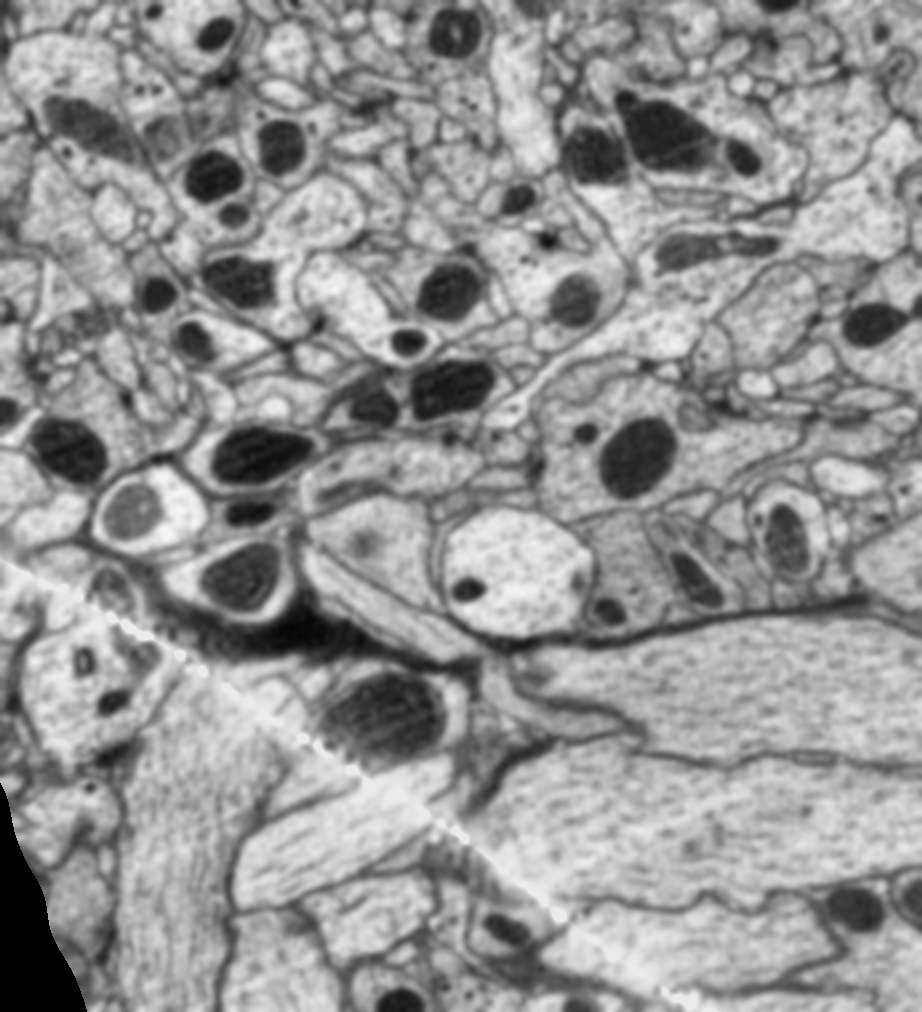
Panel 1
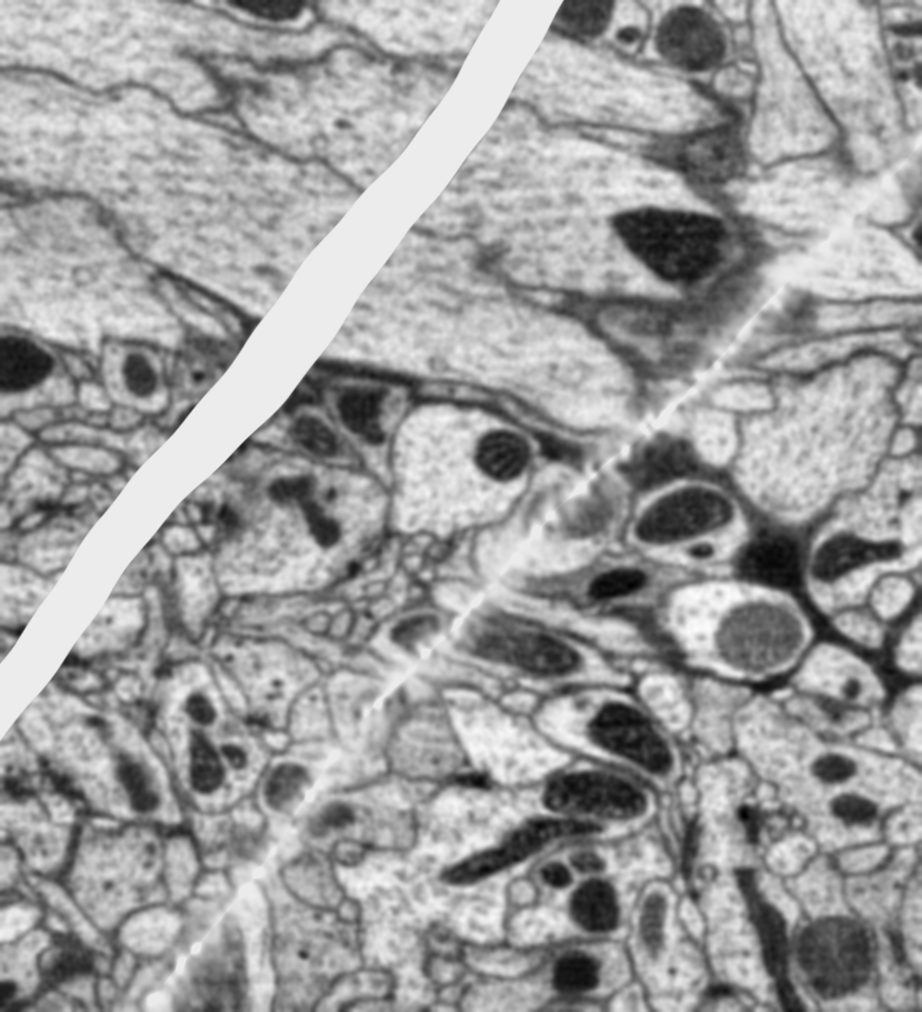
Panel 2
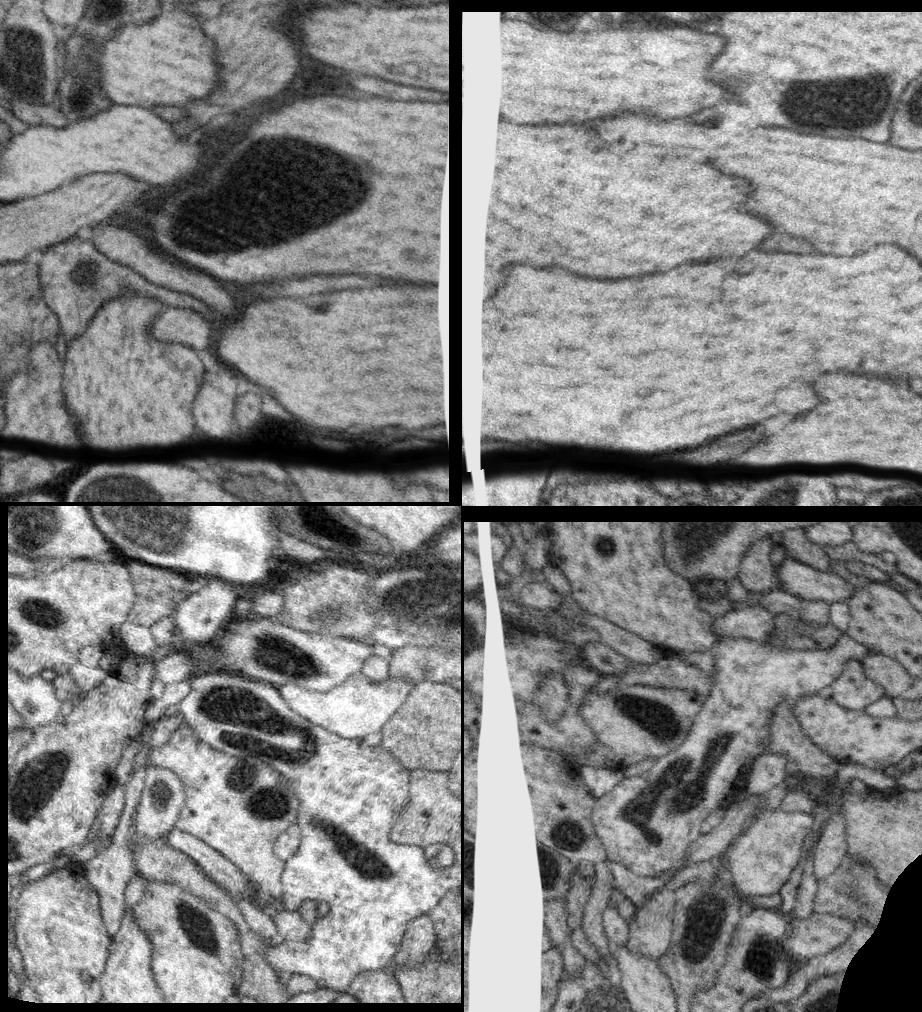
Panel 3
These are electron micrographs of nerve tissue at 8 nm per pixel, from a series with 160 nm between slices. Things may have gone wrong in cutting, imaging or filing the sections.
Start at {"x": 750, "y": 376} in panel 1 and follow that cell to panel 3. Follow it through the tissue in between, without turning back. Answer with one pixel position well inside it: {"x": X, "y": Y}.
{"x": 752, "y": 623}

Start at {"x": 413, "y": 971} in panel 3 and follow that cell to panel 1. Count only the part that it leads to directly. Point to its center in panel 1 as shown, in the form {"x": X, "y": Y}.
{"x": 448, "y": 33}

